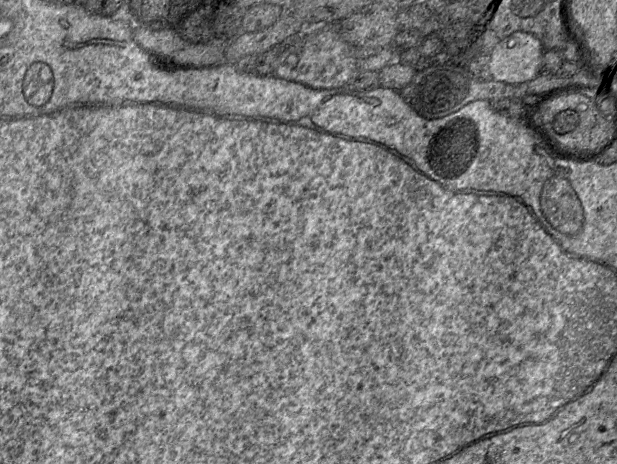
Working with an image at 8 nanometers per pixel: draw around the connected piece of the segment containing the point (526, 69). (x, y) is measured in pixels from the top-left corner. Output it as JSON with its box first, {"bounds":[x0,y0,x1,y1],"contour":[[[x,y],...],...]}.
{"bounds":[489,32,545,84],"contour":[[[515,32],[501,39],[489,54],[489,69],[494,81],[524,84],[542,72],[545,49],[541,41],[526,32]]]}

